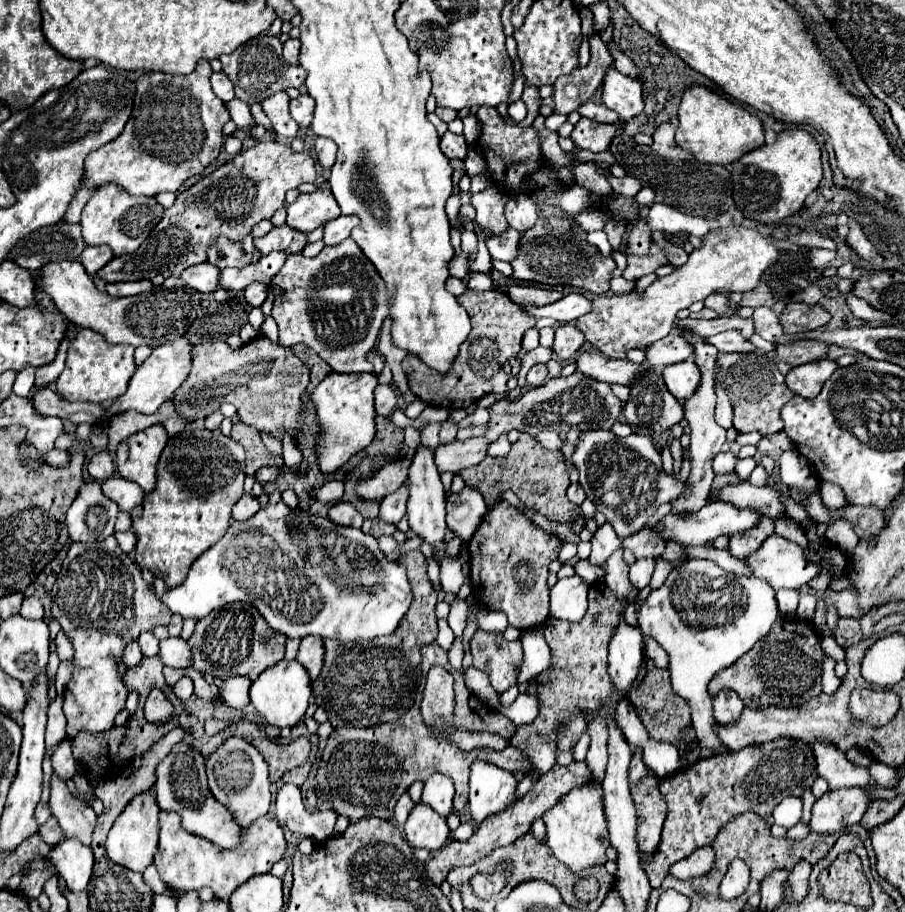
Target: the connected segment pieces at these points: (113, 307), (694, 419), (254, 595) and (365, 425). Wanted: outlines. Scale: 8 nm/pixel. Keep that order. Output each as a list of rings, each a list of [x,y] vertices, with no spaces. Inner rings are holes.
[[[77,261],[51,263],[35,271],[35,275],[37,289],[49,293],[61,313],[67,313],[67,317],[75,325],[93,329],[95,333],[103,335],[103,339],[111,345],[127,343],[133,347],[159,347],[167,341],[175,341],[177,337],[187,333],[191,323],[197,319],[197,309],[201,305],[201,293],[191,289],[183,279],[177,277],[167,277],[163,285],[151,287],[151,291],[141,295],[111,297],[109,293],[99,291],[93,285],[85,267]]]
[[[689,331],[683,333],[683,337],[693,347],[695,363],[699,365],[699,371],[701,371],[701,381],[699,381],[695,393],[683,405],[685,419],[689,421],[689,429],[691,429],[691,445],[689,445],[691,475],[689,475],[689,481],[687,481],[687,487],[685,487],[683,495],[677,497],[675,501],[671,501],[671,507],[673,507],[671,513],[673,515],[695,513],[707,503],[711,481],[713,481],[713,475],[715,475],[713,469],[711,469],[711,463],[713,463],[715,455],[721,451],[721,445],[727,441],[725,429],[715,423],[715,399],[717,399],[717,395],[715,395],[715,359],[717,359],[717,349],[711,343],[707,343],[703,337],[695,337]]]
[[[281,501],[277,505],[267,503],[265,509],[247,521],[231,521],[223,539],[201,553],[201,557],[191,565],[187,579],[179,587],[167,589],[161,601],[171,609],[171,613],[181,615],[183,619],[201,619],[225,603],[245,601],[259,609],[271,629],[287,637],[319,635],[323,639],[359,641],[391,635],[407,615],[413,593],[405,567],[389,561],[379,549],[375,537],[365,535],[355,527],[335,525],[325,517],[307,515],[301,509],[293,511]],[[279,541],[293,543],[289,545],[289,551],[279,555]]]
[[[331,373],[311,393],[317,425],[321,429],[317,441],[317,465],[321,473],[339,471],[353,455],[361,453],[375,439],[375,409],[373,389],[377,377],[373,373]]]

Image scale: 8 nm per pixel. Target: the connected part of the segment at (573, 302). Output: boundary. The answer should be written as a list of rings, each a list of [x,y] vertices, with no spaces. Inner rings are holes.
[[[569,293],[563,299],[559,299],[557,303],[551,303],[547,307],[531,307],[525,311],[531,313],[531,317],[535,317],[535,319],[551,317],[559,323],[573,323],[575,319],[589,313],[591,309],[593,309],[593,305],[587,297],[583,297],[581,293]]]

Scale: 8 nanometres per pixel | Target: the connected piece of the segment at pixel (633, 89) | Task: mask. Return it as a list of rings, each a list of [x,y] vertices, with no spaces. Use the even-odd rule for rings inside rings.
[[[609,69],[603,81],[603,105],[619,113],[623,123],[631,121],[643,111],[641,83],[621,75],[617,69]]]

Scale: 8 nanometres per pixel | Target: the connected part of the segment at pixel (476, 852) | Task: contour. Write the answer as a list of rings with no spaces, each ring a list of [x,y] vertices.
[[[573,761],[571,765],[555,765],[551,767],[545,775],[541,775],[537,779],[537,783],[531,787],[531,791],[513,807],[513,809],[505,809],[503,813],[497,813],[497,815],[491,815],[487,817],[477,829],[475,833],[467,839],[467,841],[451,841],[447,843],[443,849],[435,851],[431,855],[431,859],[425,863],[425,869],[427,869],[427,875],[429,879],[435,883],[435,885],[441,885],[447,877],[447,873],[453,869],[453,867],[459,867],[459,865],[473,865],[475,861],[479,861],[481,857],[487,857],[493,849],[497,847],[503,847],[503,845],[511,845],[515,839],[519,839],[521,835],[525,835],[531,827],[531,823],[541,817],[551,805],[555,805],[559,801],[559,797],[567,795],[573,787],[579,787],[579,785],[585,785],[587,781],[591,781],[591,773],[587,769],[585,763],[577,763]]]

